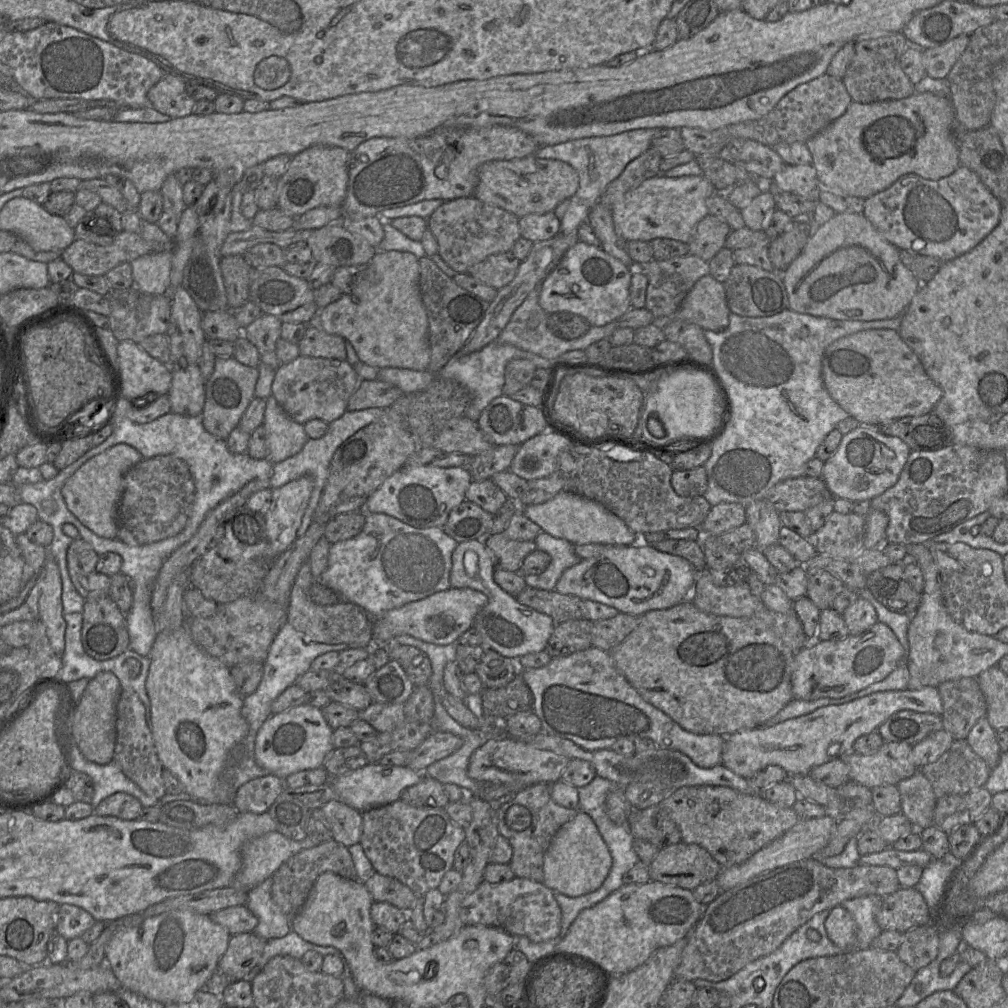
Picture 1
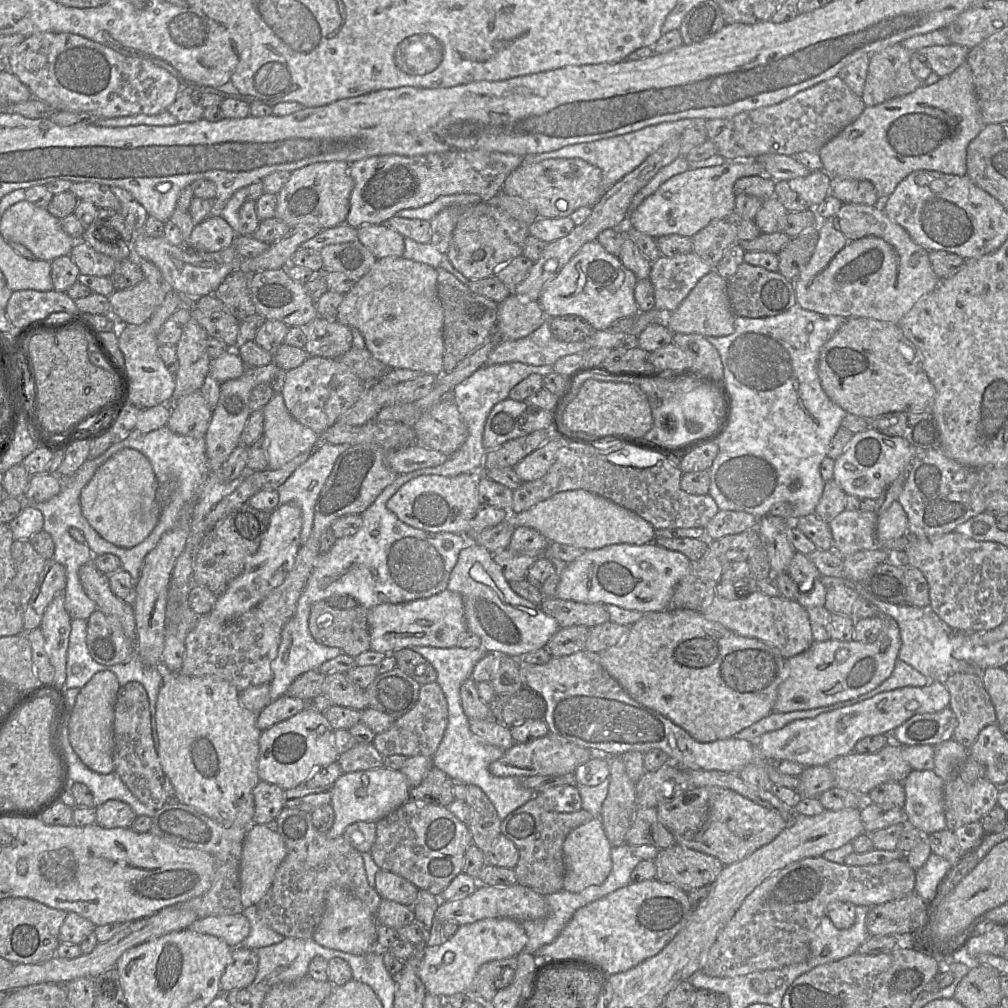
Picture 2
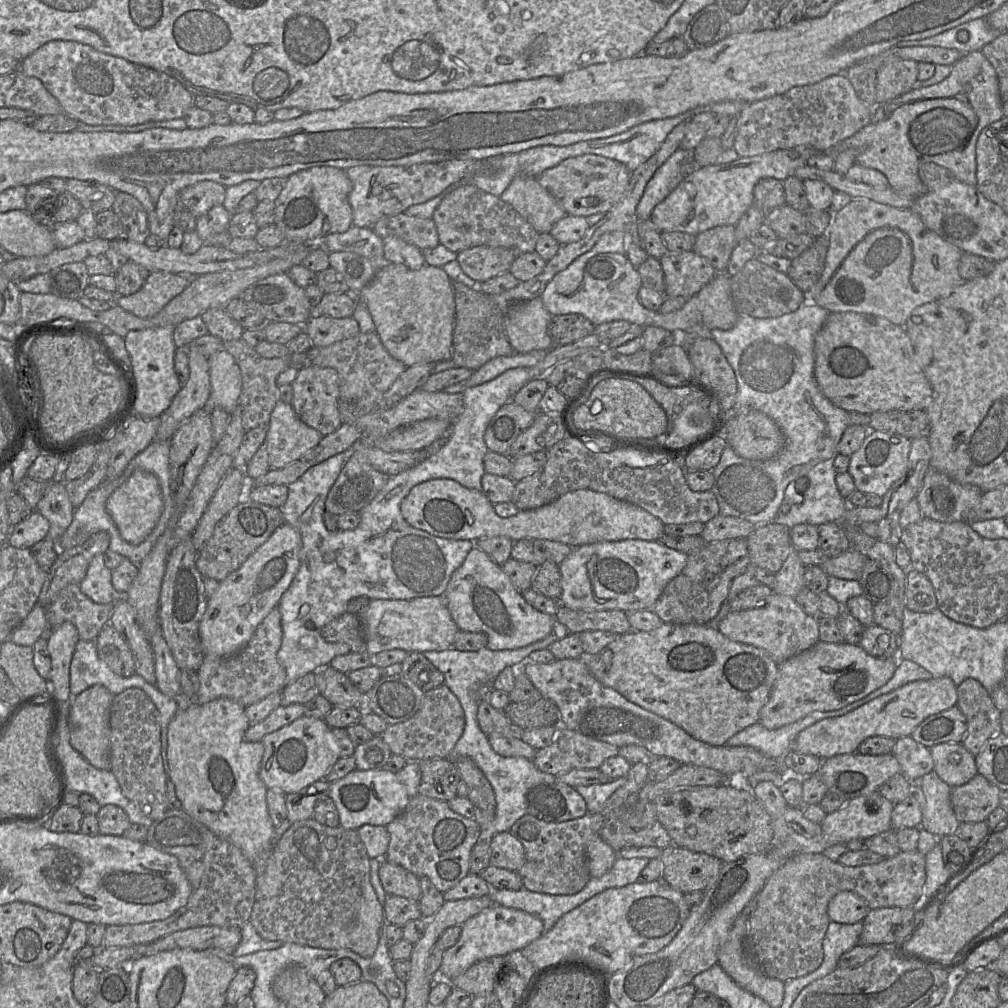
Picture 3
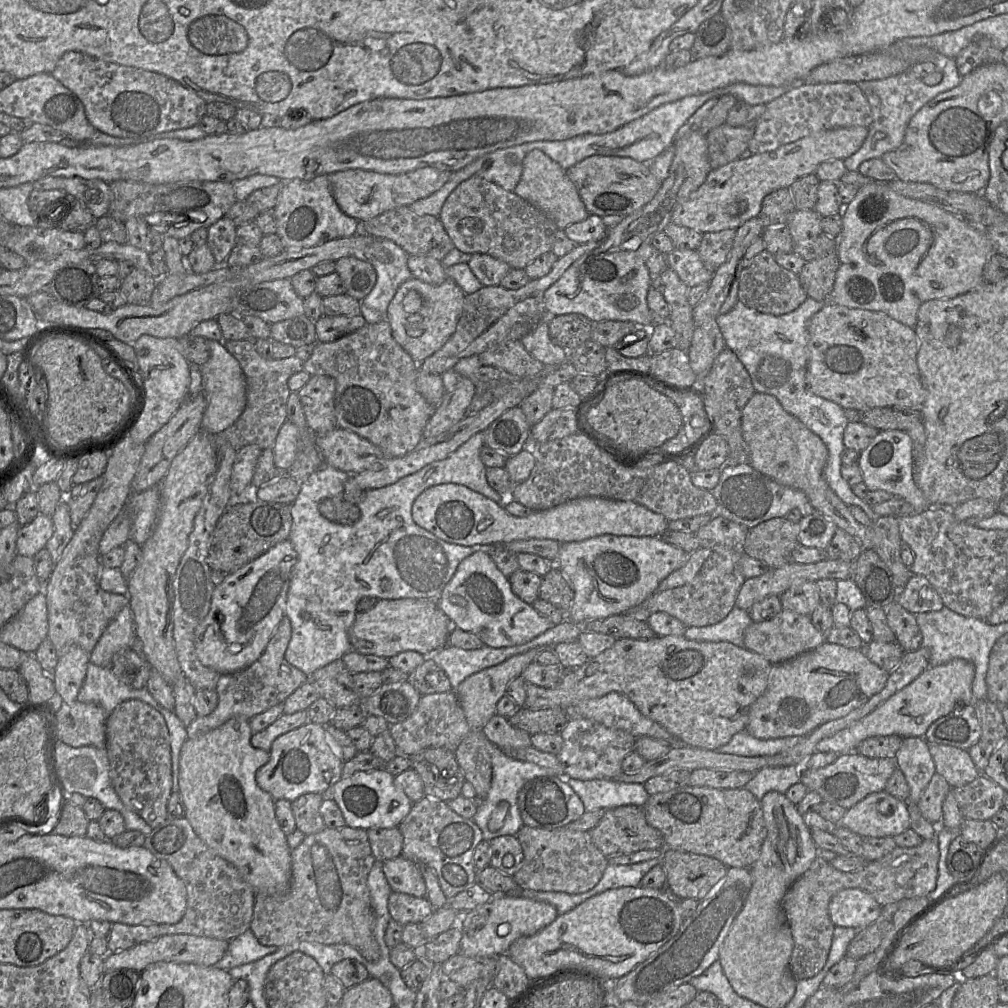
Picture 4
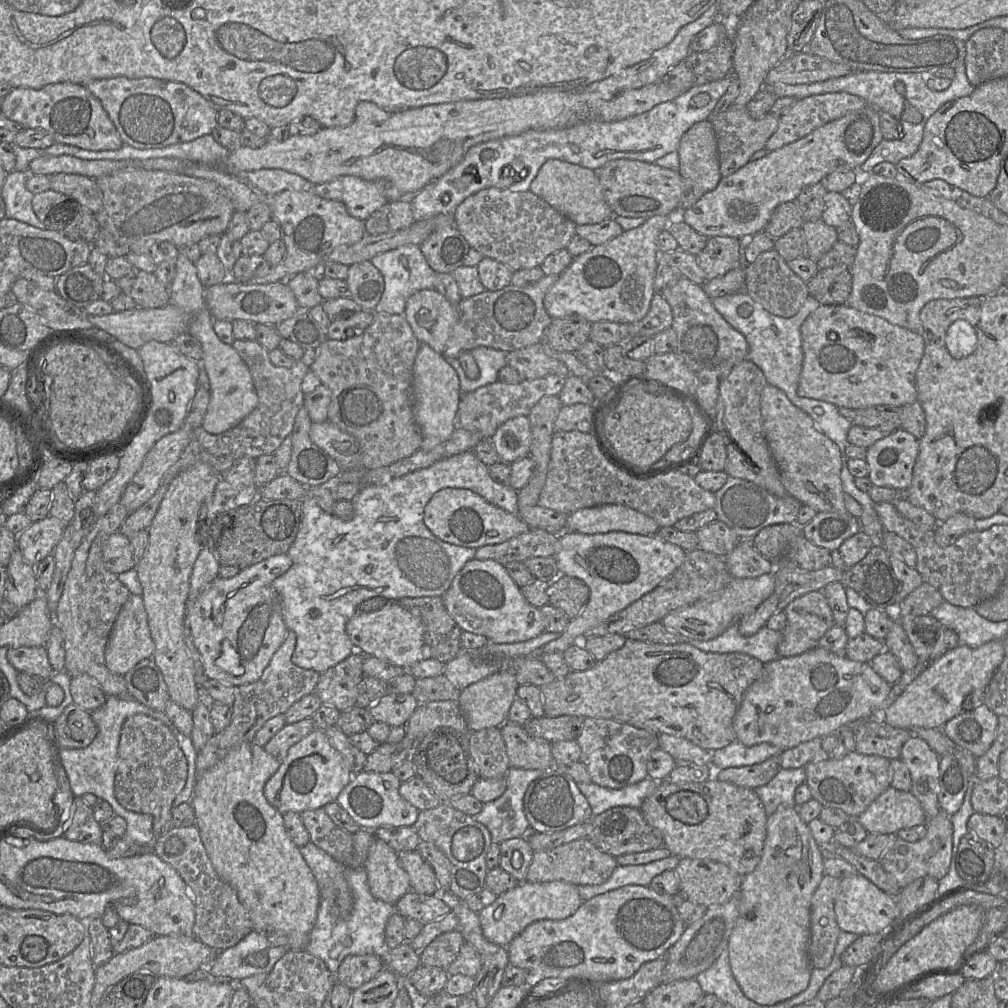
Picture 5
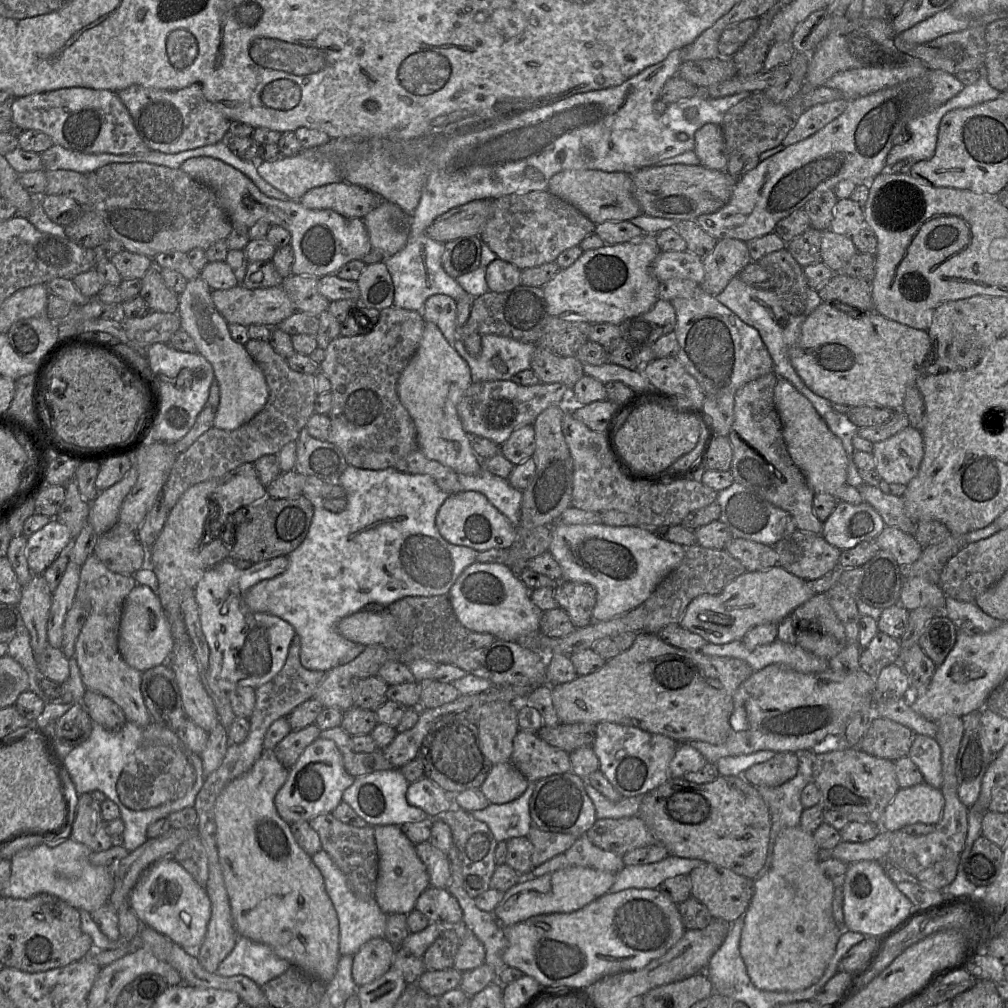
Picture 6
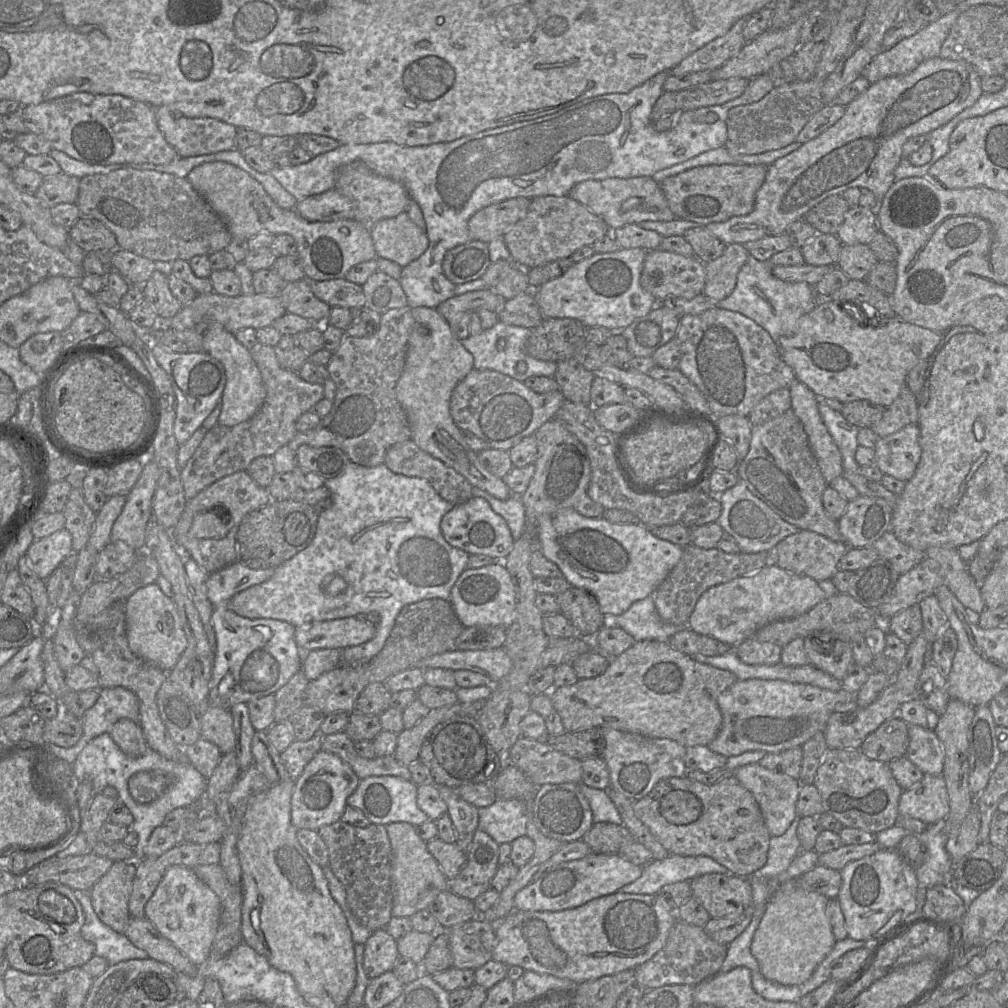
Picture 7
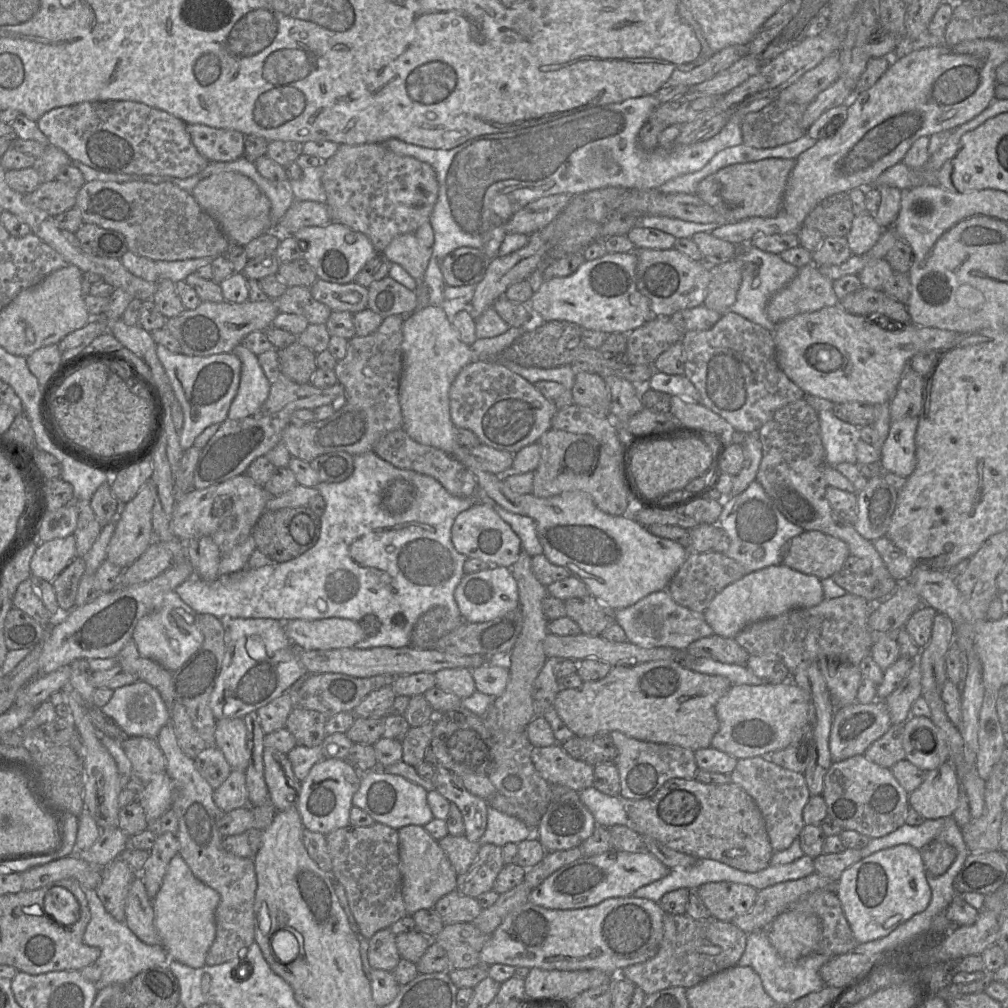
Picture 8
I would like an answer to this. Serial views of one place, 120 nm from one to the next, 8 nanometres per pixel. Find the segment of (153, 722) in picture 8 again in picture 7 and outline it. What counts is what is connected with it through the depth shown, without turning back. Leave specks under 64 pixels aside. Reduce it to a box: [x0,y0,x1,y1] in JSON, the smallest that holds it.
[50,686,140,764]

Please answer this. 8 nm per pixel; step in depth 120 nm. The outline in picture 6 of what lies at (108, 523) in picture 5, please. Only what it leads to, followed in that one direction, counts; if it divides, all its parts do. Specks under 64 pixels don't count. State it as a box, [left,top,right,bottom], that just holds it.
[73,554,154,727]

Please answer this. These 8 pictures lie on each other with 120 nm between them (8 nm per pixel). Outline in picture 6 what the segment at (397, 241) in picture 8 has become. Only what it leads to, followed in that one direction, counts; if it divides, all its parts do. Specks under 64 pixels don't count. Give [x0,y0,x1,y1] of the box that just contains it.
[362,201,411,258]

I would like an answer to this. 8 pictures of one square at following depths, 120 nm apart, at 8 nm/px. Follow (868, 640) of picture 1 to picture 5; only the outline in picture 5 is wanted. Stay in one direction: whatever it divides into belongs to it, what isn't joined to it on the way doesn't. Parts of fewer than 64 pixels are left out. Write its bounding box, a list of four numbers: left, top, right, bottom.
[732,647,891,750]

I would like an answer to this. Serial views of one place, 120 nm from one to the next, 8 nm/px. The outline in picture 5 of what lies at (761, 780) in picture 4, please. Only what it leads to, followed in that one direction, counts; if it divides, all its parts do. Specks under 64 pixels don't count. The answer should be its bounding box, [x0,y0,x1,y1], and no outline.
[754,768,805,816]

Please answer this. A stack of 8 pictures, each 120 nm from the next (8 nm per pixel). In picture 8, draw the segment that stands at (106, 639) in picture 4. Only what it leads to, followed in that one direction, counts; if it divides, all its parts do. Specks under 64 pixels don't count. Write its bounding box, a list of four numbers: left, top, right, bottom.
[133,591,204,672]

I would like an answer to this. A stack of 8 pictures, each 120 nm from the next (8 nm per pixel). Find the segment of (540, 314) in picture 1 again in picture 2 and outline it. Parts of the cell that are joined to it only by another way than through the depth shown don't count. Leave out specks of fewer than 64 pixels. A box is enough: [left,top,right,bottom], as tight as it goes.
[486,318,585,366]

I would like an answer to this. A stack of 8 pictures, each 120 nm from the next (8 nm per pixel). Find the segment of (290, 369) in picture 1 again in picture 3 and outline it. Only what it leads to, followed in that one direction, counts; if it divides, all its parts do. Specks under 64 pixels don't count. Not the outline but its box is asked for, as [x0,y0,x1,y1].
[290,364,342,436]

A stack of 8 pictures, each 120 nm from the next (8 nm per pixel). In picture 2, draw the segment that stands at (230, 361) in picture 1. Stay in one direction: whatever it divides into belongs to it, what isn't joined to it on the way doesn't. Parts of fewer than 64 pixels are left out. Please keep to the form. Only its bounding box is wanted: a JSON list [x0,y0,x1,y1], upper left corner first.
[205,363,279,472]

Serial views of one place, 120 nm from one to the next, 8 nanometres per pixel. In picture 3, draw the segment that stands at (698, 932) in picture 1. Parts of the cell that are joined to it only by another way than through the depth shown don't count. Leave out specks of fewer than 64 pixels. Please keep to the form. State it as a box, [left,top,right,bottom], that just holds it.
[747,850,925,982]

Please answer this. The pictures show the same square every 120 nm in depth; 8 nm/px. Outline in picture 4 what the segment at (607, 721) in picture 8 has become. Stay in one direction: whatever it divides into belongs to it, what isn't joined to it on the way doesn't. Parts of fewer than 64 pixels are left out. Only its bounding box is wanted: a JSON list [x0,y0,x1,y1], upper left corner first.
[524,635,773,751]

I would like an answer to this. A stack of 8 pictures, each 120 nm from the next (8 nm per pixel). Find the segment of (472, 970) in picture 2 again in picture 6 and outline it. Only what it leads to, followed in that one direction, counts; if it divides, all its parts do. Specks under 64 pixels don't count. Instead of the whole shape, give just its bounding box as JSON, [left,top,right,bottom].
[493,867,616,927]

